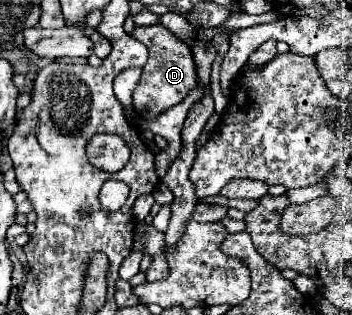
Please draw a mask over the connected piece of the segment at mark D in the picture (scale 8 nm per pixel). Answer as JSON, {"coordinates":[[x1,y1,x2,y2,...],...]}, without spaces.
{"coordinates":[[135,26,131,36,143,42,149,50,149,60,143,66,141,80,133,90,133,104,143,118,153,120,167,108,179,104,195,88,197,78,195,78,193,54,191,48,173,32,169,32,165,26]]}

